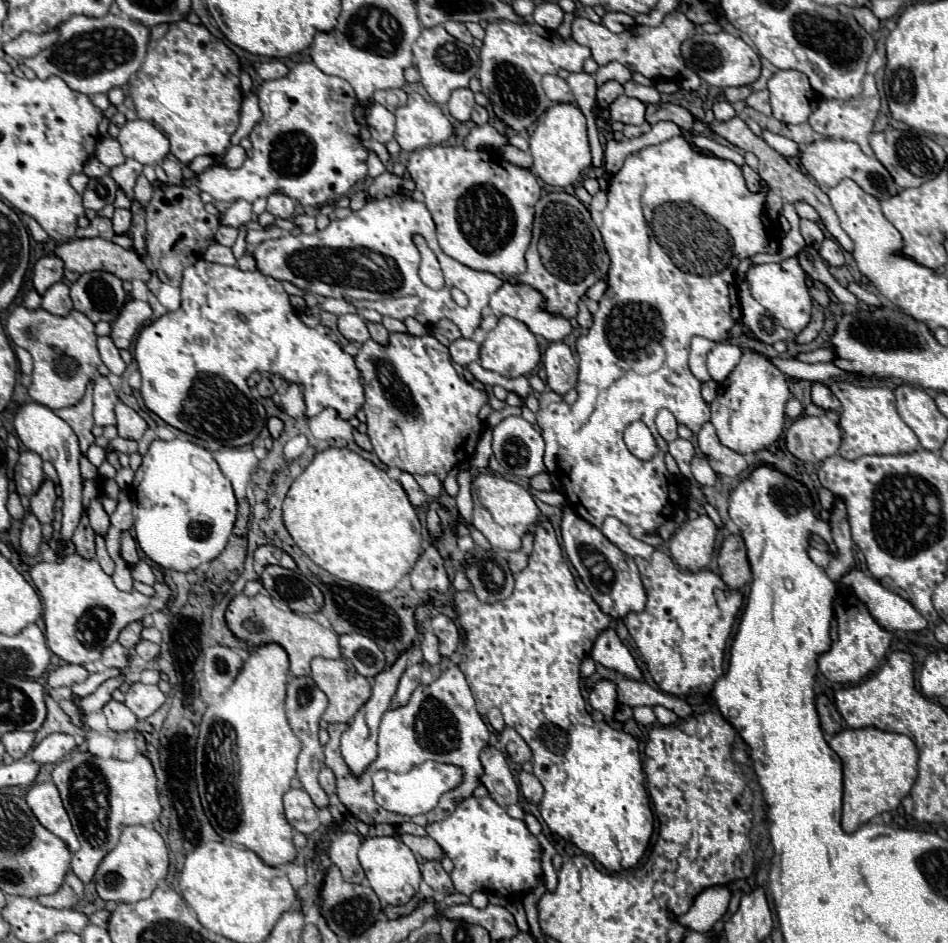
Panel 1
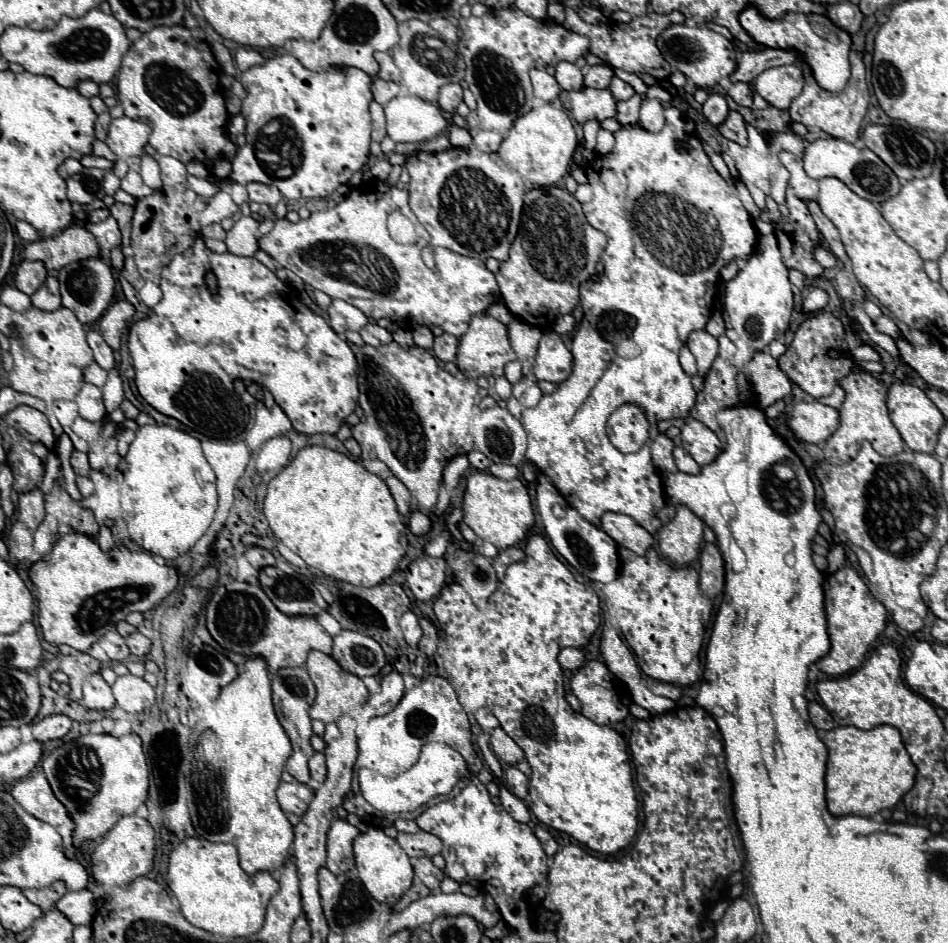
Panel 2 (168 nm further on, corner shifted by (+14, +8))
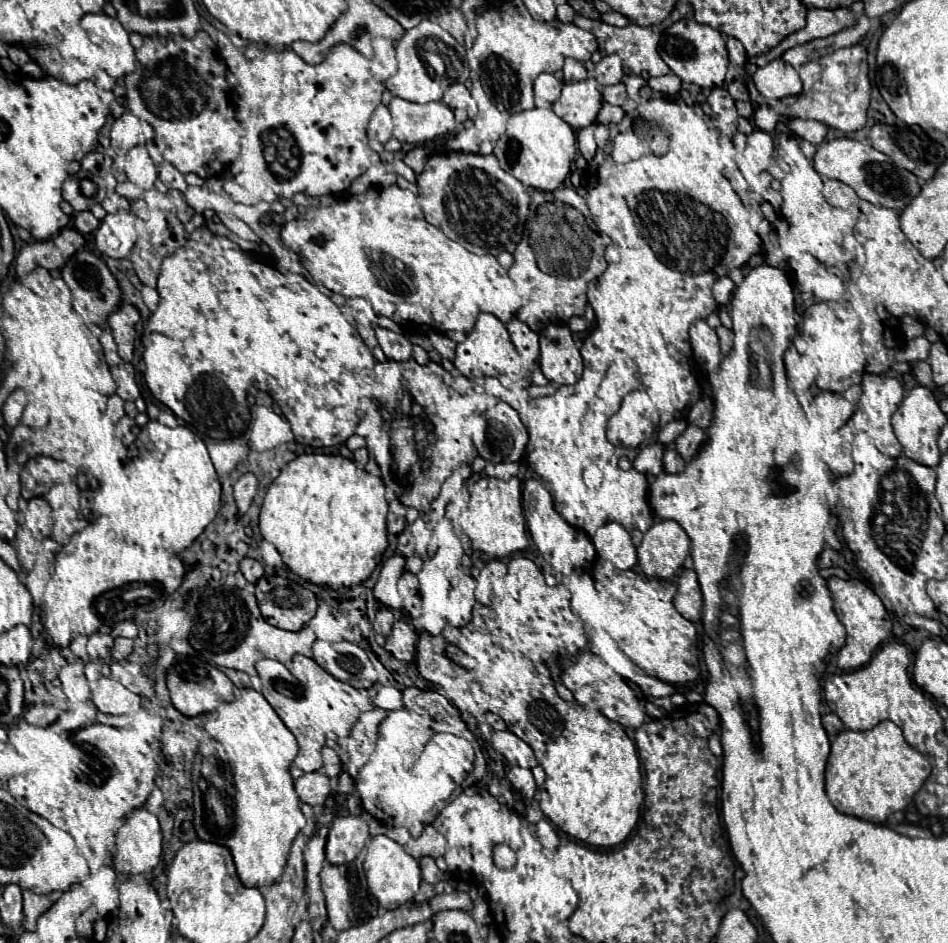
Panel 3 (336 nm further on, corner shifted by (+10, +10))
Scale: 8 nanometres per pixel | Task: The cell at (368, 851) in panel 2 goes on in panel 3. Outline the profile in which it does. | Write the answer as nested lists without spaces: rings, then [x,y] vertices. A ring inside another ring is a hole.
[[[378,835],[378,837],[370,839],[368,849],[366,849],[366,859],[364,859],[364,871],[366,871],[368,887],[370,887],[372,895],[386,909],[396,909],[396,907],[412,901],[422,883],[422,873],[420,873],[418,861],[414,857],[410,857],[402,849],[402,845],[388,839],[386,835]]]

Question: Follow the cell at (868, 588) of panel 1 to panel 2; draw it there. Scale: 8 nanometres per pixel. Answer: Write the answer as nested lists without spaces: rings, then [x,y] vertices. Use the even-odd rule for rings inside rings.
[[[896,609],[896,611],[892,611],[892,619],[894,619],[894,623],[898,627],[902,627],[906,631],[918,631],[924,625],[922,619],[916,613],[908,611],[908,609]]]

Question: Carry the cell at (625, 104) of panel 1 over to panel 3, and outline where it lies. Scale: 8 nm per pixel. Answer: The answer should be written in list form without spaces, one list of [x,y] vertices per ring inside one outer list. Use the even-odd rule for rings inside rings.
[[[594,77],[578,83],[564,83],[560,99],[552,105],[552,111],[564,119],[572,129],[590,127],[596,121],[596,113],[602,105],[602,93]]]

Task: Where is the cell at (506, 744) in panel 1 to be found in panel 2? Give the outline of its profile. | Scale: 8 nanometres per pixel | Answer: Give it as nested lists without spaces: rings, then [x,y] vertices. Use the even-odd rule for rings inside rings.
[[[496,727],[490,731],[490,745],[492,745],[492,751],[496,753],[496,757],[504,763],[514,765],[524,757],[524,751],[508,737],[508,733],[502,727]]]

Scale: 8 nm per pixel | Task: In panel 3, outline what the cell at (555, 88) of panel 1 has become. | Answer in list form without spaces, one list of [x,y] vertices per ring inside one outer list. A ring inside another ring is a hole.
[[[542,73],[534,79],[534,97],[538,105],[552,105],[560,97],[562,85],[550,73]]]

